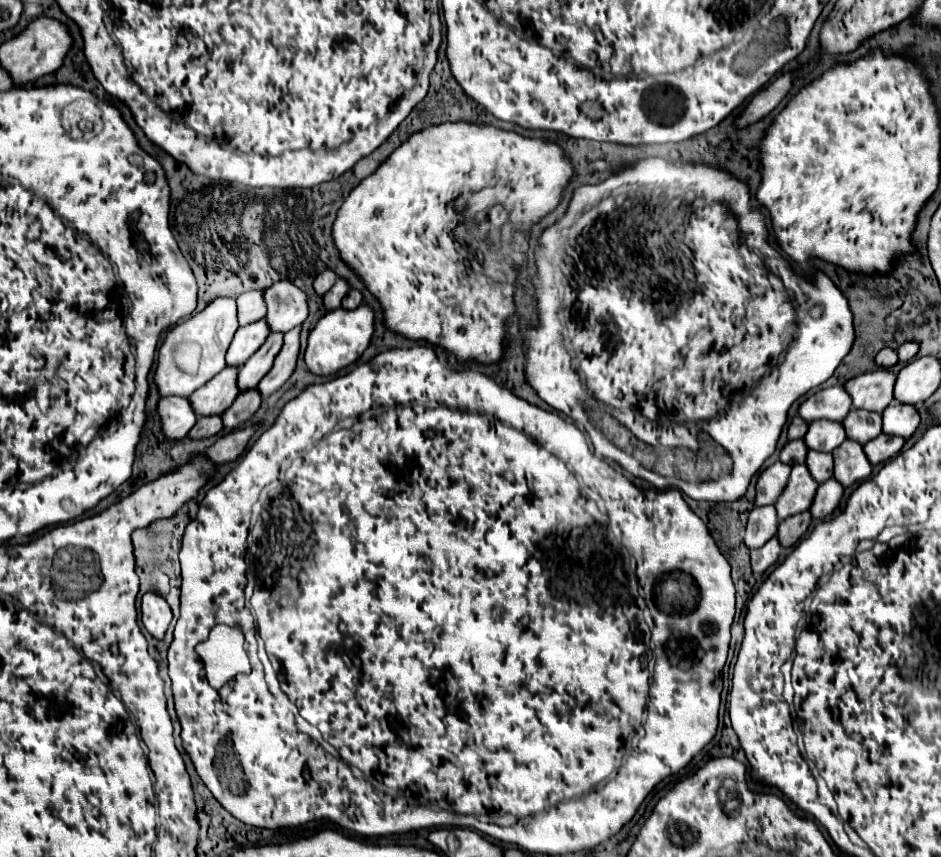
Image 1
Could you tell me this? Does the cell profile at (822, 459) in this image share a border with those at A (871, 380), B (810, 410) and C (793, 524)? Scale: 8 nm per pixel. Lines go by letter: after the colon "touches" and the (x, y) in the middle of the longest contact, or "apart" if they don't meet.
A: apart
B: apart
C: apart

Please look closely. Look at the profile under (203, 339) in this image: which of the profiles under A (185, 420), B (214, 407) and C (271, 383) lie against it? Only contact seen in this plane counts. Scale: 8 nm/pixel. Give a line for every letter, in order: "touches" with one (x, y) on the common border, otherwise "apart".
A: touches (175, 395)
B: touches (207, 380)
C: apart

